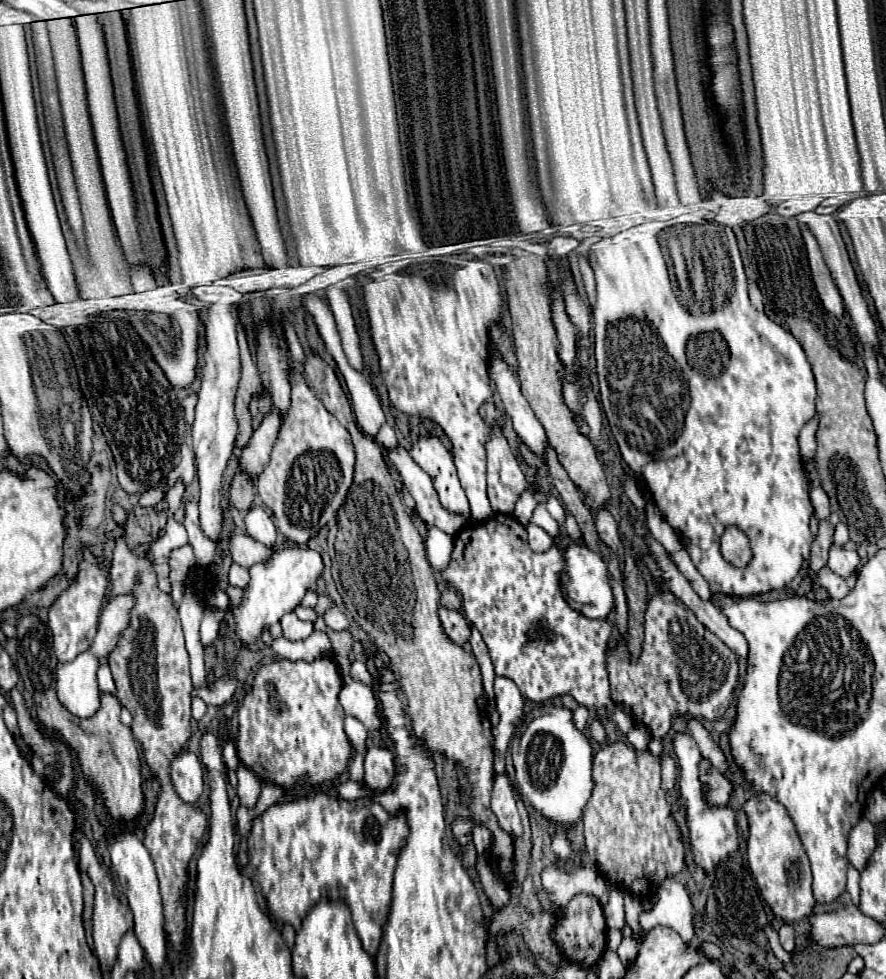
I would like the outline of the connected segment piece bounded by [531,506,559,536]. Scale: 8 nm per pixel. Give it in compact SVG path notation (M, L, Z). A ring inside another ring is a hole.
M537 506L535 512L533 512L533 518L531 518L533 524L541 526L545 532L549 532L551 536L557 536L559 534L559 524L551 518L551 514L545 510L545 506Z

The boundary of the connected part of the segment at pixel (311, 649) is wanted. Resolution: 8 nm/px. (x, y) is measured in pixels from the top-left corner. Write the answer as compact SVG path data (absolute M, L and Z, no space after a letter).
M269 628L263 630L261 640L271 646L279 656L287 658L287 660L305 660L305 662L313 662L317 658L329 656L331 654L331 640L325 632L313 632L309 638L299 640L299 642L291 642L285 638L277 638L273 640L269 634Z

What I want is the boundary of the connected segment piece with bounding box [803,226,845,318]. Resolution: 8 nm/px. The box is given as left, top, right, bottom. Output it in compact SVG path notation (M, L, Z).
M803 226L803 240L805 240L805 248L807 248L807 258L809 258L809 268L813 274L813 284L817 290L817 296L821 298L825 310L829 310L831 314L835 314L837 318L843 316L843 298L829 274L829 268L825 266L825 260L821 256L821 250L817 246L817 240L813 238L811 230L807 226Z

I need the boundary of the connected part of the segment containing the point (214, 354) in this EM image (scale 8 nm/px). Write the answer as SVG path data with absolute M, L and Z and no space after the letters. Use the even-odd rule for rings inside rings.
M205 324L205 366L201 376L199 400L195 406L193 432L193 450L195 466L199 478L199 522L203 534L217 542L223 530L223 510L221 510L221 476L231 458L235 436L237 436L237 418L235 418L235 394L239 384L239 346L237 336L233 336L233 324ZM209 334L231 334L231 336L209 336Z

